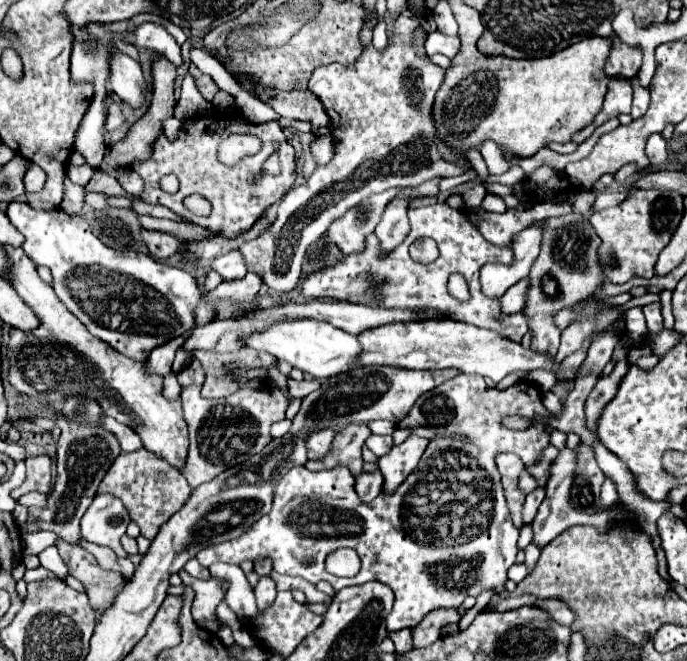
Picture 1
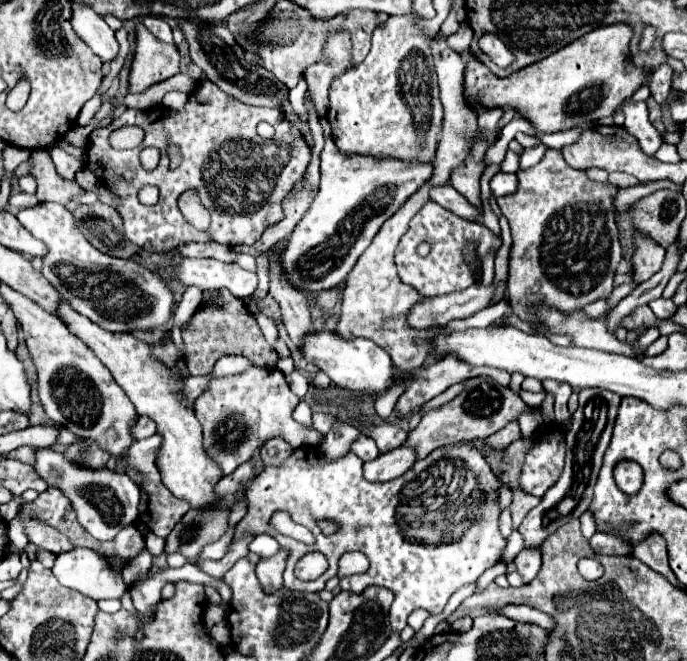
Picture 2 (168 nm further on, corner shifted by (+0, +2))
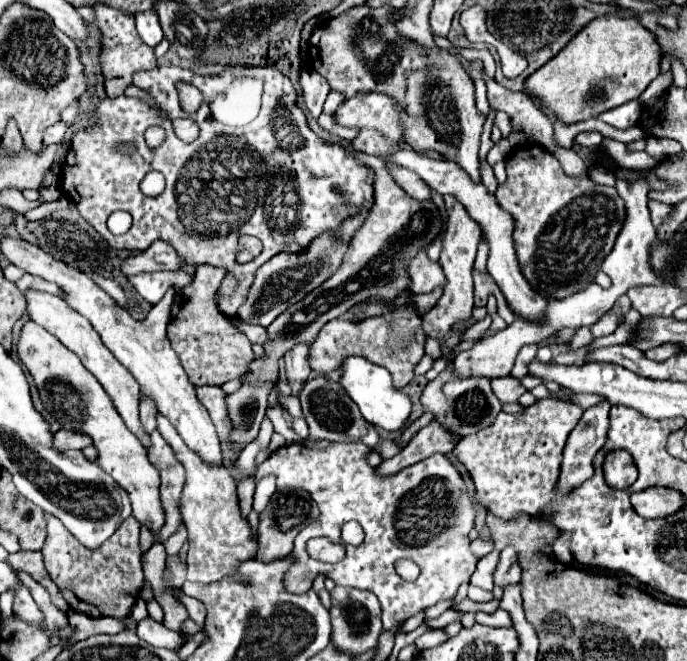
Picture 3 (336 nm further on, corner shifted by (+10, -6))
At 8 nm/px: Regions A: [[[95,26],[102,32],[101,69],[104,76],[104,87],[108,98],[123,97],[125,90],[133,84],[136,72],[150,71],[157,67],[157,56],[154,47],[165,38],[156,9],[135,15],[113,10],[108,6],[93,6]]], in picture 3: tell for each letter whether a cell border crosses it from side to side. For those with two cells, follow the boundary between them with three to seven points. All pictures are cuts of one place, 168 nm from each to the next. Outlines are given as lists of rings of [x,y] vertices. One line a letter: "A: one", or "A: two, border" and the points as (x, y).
A: two, border (135, 15), (135, 30), (148, 45), (153, 47)

